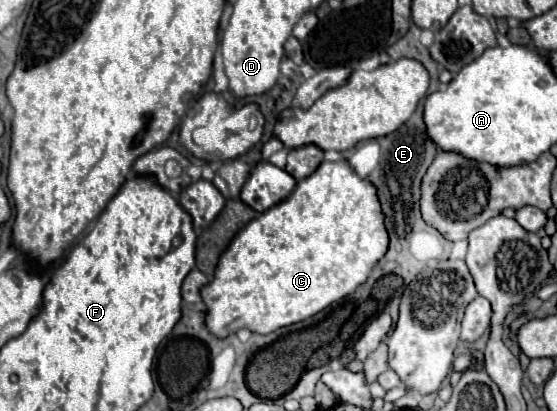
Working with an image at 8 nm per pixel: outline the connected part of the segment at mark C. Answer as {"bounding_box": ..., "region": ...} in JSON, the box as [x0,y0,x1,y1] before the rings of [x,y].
{"bounding_box":[201,159,389,339],"region":[[[345,159],[335,163],[323,161],[309,177],[297,183],[295,191],[285,201],[249,221],[229,243],[215,267],[215,279],[201,287],[205,325],[217,339],[225,339],[241,327],[267,335],[279,327],[313,317],[365,283],[387,247],[389,235],[383,225],[381,205],[377,205],[375,187],[367,179],[361,179]]]}

